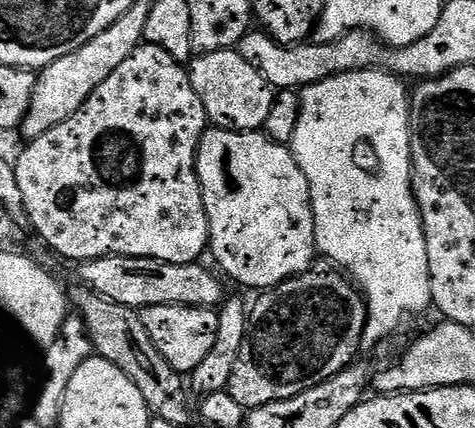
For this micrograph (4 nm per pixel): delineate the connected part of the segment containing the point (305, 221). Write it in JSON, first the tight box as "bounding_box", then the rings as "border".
{"bounding_box":[197,127,317,290],"border":[[[208,127],[199,143],[197,178],[205,198],[205,214],[209,218],[209,252],[215,255],[218,271],[228,281],[236,280],[247,288],[266,290],[312,271],[314,264],[311,263],[317,260],[317,249],[309,182],[305,174],[301,174],[301,166],[297,166],[288,145],[270,140],[263,130],[227,132],[224,128]]]}

